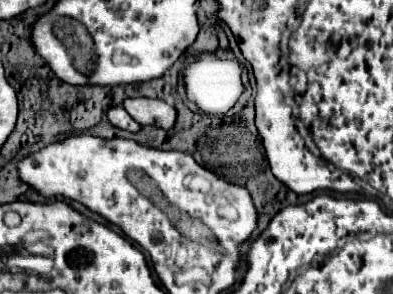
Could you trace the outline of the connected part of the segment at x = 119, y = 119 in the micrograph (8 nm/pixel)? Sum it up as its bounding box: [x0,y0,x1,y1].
[107,106,141,132]

